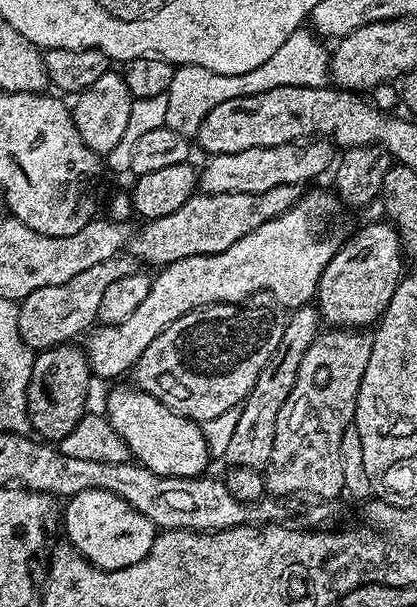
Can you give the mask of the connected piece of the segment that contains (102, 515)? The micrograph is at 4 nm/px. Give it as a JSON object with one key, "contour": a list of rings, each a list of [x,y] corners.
{"contour":[[[86,489],[82,493],[71,496],[65,503],[68,503],[64,507],[64,531],[68,534],[67,542],[79,555],[84,556],[98,569],[103,571],[126,569],[130,565],[142,561],[146,557],[146,553],[150,553],[150,545],[154,545],[158,528],[149,519],[142,517],[142,513],[138,513],[138,509],[134,509],[126,501],[122,501],[122,497],[102,489]]]}

